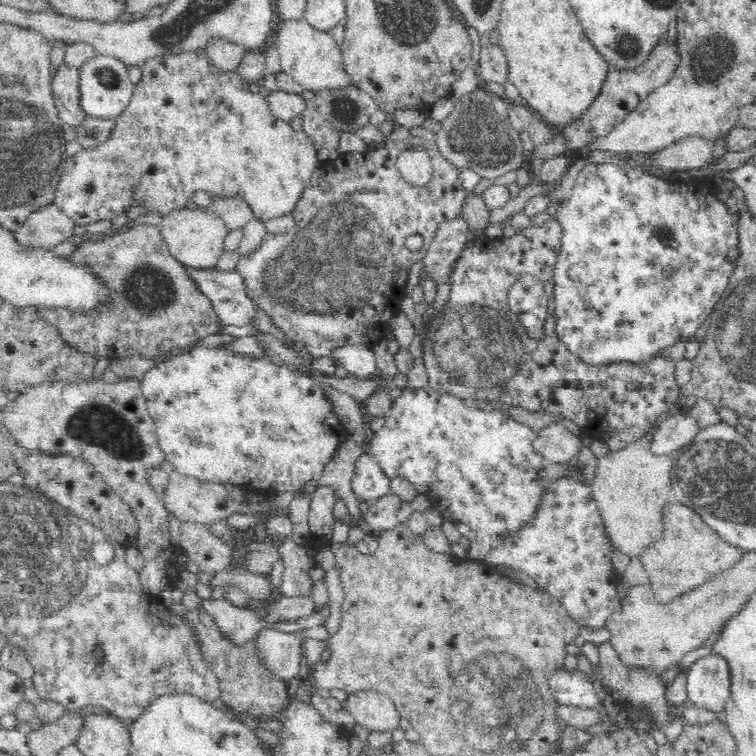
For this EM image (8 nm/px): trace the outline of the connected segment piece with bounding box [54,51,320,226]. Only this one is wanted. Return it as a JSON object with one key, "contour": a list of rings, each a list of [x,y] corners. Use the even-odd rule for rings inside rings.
{"contour":[[[184,51],[184,54],[161,55],[144,62],[141,67],[141,80],[135,86],[128,106],[121,112],[120,116],[115,118],[116,126],[112,130],[111,138],[96,147],[83,147],[81,152],[75,157],[69,158],[68,164],[64,166],[64,172],[61,173],[60,183],[56,188],[54,202],[63,209],[67,216],[75,218],[76,223],[79,225],[86,226],[88,223],[94,222],[94,220],[114,219],[125,210],[139,205],[146,207],[150,212],[160,211],[164,215],[170,210],[180,209],[180,206],[184,206],[194,190],[210,190],[216,196],[240,195],[250,204],[254,218],[260,220],[263,224],[273,218],[284,217],[294,213],[298,198],[300,198],[306,182],[311,180],[312,172],[319,168],[318,154],[313,142],[310,141],[310,138],[304,131],[296,131],[289,122],[286,123],[272,116],[264,97],[260,93],[249,91],[249,83],[237,72],[220,70],[216,65],[206,62],[206,60],[200,60],[200,58],[202,56],[196,56],[196,84],[186,84],[186,82],[192,82],[192,51]],[[216,72],[220,74],[218,80],[214,78]]]}

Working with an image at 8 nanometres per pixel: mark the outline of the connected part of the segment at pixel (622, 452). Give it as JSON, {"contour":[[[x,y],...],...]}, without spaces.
{"contour":[[[630,446],[601,456],[595,478],[590,482],[594,499],[615,548],[625,554],[638,554],[648,542],[664,532],[664,507],[673,500],[672,454],[654,454],[650,448]]]}

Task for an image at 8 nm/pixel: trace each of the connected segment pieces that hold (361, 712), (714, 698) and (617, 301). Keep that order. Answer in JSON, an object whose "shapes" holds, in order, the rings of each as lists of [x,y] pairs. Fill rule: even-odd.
{"shapes":[[[[364,689],[350,693],[347,699],[348,710],[356,722],[378,730],[394,728],[398,724],[398,711],[383,693]]],[[[712,651],[688,666],[687,702],[708,710],[722,710],[731,700],[731,685],[728,660]]],[[[584,164],[574,180],[572,195],[561,201],[561,205],[555,214],[557,221],[563,228],[562,252],[558,258],[555,271],[555,320],[554,334],[564,342],[565,346],[572,349],[580,355],[580,358],[594,364],[607,363],[613,360],[641,361],[651,357],[657,348],[666,345],[672,346],[678,338],[684,338],[688,341],[690,334],[694,334],[702,324],[704,317],[708,316],[716,306],[717,300],[724,292],[730,276],[735,267],[737,259],[737,227],[736,214],[727,212],[720,202],[715,202],[715,198],[708,194],[708,198],[702,198],[696,202],[694,210],[688,212],[678,212],[678,200],[682,198],[684,202],[684,186],[674,185],[667,182],[666,178],[652,176],[644,173],[640,169],[634,169],[627,166],[618,166],[618,164]]]]}

